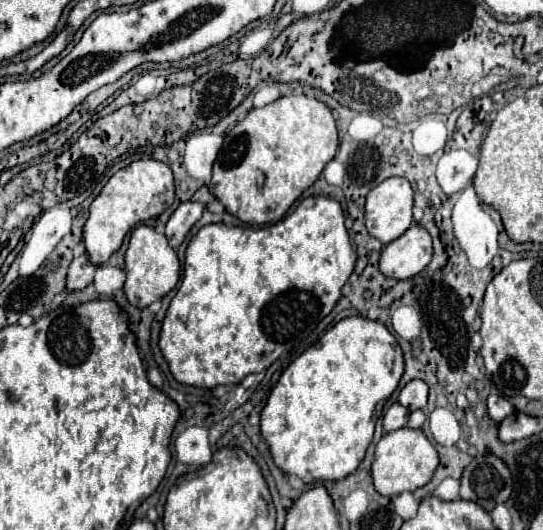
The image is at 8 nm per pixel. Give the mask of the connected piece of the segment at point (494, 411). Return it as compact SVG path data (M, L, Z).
M499 395L487 397L487 413L495 423L503 421L503 417L509 417L513 411L515 411L515 407L505 397L499 397Z

